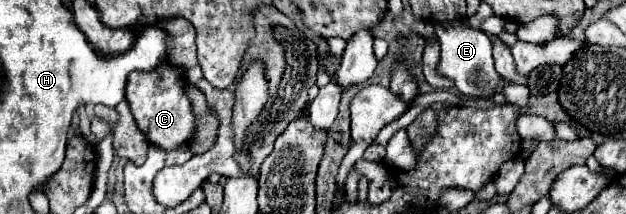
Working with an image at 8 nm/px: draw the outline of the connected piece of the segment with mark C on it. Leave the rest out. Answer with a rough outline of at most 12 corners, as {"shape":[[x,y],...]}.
{"shape":[[171,64],[129,74],[125,98],[151,144],[173,150],[195,128]]}

